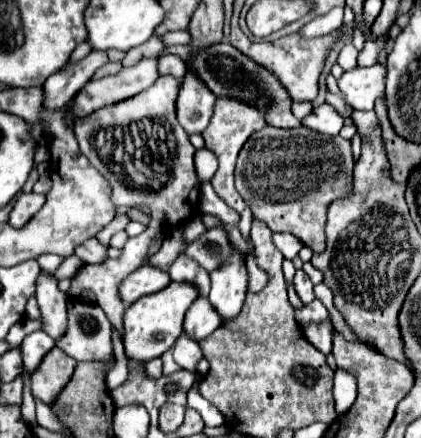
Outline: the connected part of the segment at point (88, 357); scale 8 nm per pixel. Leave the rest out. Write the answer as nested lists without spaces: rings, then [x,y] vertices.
[[[69,301],[69,325],[59,347],[75,361],[109,361],[113,357],[111,323],[97,303]]]

